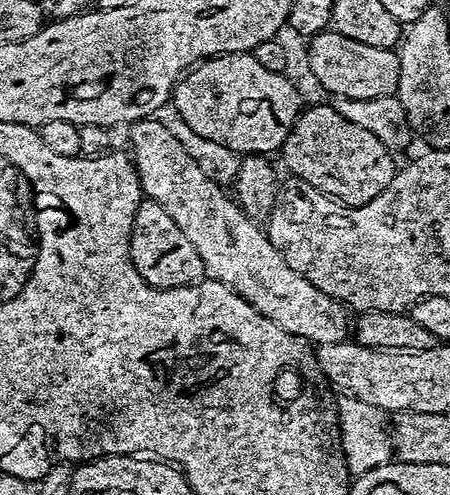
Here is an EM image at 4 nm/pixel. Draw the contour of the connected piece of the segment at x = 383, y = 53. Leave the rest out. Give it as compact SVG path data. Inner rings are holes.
M336 31L316 33L308 38L309 69L313 77L333 97L379 99L392 97L399 87L400 56L394 50L370 47Z

